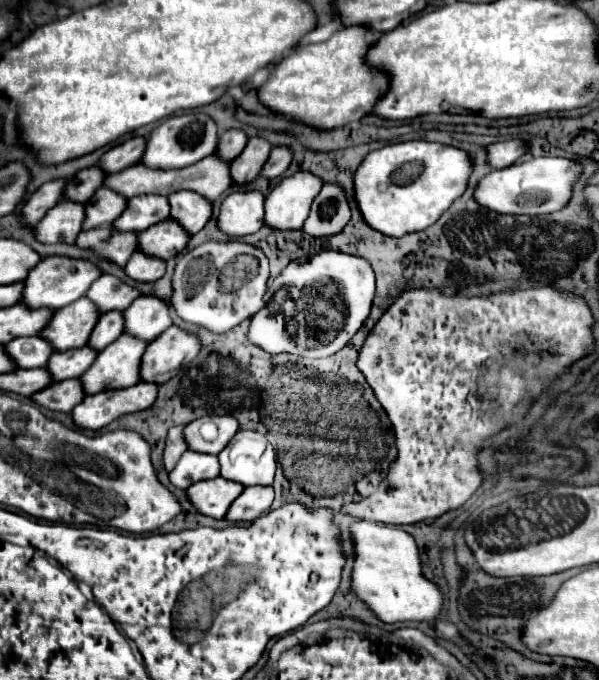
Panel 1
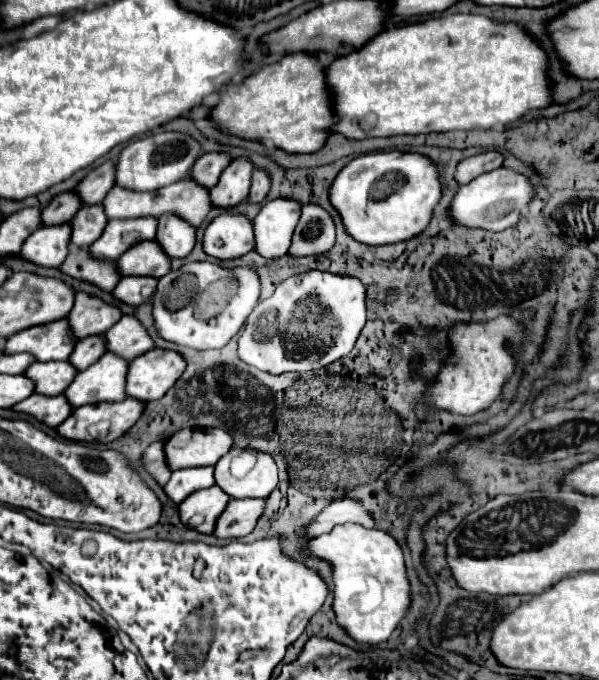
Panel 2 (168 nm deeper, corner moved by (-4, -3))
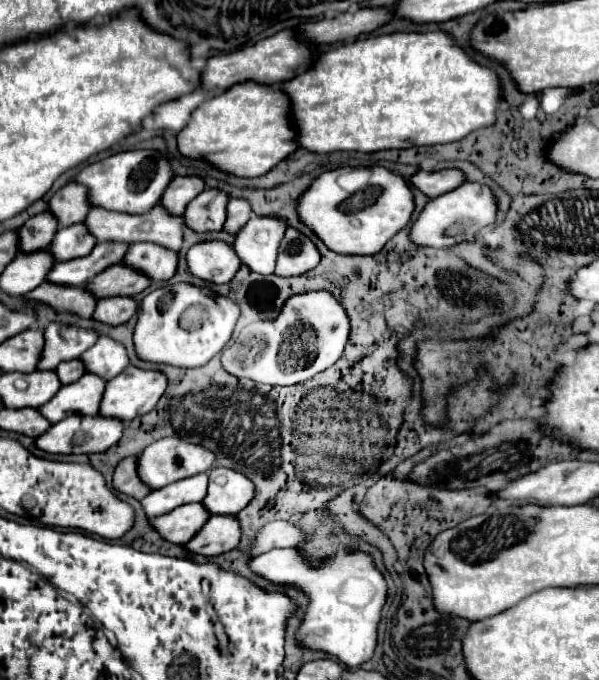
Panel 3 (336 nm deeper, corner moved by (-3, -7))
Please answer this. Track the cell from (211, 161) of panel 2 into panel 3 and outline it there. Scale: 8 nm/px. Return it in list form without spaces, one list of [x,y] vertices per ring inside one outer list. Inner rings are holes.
[[[175,176],[171,184],[167,186],[167,192],[163,192],[159,204],[171,214],[171,216],[183,216],[183,210],[187,202],[191,202],[199,192],[203,192],[203,180],[195,176]]]

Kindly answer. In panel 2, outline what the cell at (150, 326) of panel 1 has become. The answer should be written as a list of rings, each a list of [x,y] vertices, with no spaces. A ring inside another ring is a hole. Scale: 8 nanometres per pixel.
[[[122,316],[104,336],[106,348],[126,360],[134,360],[136,356],[154,348],[152,338],[136,316]]]

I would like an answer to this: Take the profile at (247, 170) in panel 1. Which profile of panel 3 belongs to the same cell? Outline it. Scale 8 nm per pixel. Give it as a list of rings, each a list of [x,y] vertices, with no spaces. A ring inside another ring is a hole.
[[[205,190],[197,198],[193,198],[185,208],[185,224],[193,232],[217,232],[225,224],[225,208],[227,194],[219,190]]]

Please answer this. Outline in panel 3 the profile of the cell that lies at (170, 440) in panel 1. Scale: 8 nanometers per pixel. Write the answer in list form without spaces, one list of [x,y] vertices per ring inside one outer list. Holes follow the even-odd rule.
[[[135,456],[121,460],[119,466],[115,468],[115,474],[113,474],[113,488],[117,492],[123,492],[129,498],[143,500],[151,490],[139,480],[135,470],[137,470],[137,458]]]

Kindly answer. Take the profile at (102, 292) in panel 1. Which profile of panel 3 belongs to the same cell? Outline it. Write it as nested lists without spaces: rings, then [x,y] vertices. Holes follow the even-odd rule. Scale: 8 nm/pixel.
[[[51,324],[43,332],[43,356],[39,360],[39,370],[55,370],[57,364],[65,360],[79,358],[87,348],[91,348],[97,340],[93,330],[81,330],[73,326]]]

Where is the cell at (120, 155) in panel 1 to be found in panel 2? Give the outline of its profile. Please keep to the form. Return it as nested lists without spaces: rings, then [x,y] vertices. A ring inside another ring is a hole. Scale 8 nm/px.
[[[108,160],[102,166],[94,168],[76,188],[74,192],[80,196],[80,200],[86,206],[92,204],[100,204],[100,200],[104,200],[104,196],[108,194],[108,190],[114,186],[114,176],[116,176],[116,162]]]

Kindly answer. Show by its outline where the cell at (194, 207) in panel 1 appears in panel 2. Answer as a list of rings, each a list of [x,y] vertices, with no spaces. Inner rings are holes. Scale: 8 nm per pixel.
[[[160,216],[156,240],[172,258],[184,258],[196,244],[196,228],[184,224],[180,216]]]

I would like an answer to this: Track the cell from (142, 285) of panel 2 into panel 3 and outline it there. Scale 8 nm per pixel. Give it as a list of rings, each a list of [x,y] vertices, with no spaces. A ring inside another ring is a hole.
[[[107,298],[99,300],[97,308],[93,312],[93,320],[109,326],[121,326],[125,324],[133,314],[137,312],[137,302],[133,298]]]

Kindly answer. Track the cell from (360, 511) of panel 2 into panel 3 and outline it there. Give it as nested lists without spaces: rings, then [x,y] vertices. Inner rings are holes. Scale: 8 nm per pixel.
[[[269,522],[265,524],[251,548],[249,548],[249,556],[257,556],[257,554],[263,554],[263,552],[269,552],[273,548],[291,548],[291,546],[297,546],[303,538],[303,532],[295,526],[291,526],[289,522]]]

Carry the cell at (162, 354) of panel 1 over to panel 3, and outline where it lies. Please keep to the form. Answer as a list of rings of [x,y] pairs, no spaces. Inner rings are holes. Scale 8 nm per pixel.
[[[135,366],[125,368],[115,380],[107,382],[107,388],[103,392],[103,400],[99,406],[99,416],[103,418],[115,418],[121,422],[131,422],[135,416],[143,416],[155,408],[159,398],[163,396],[167,388],[167,378],[157,370],[139,370]]]

